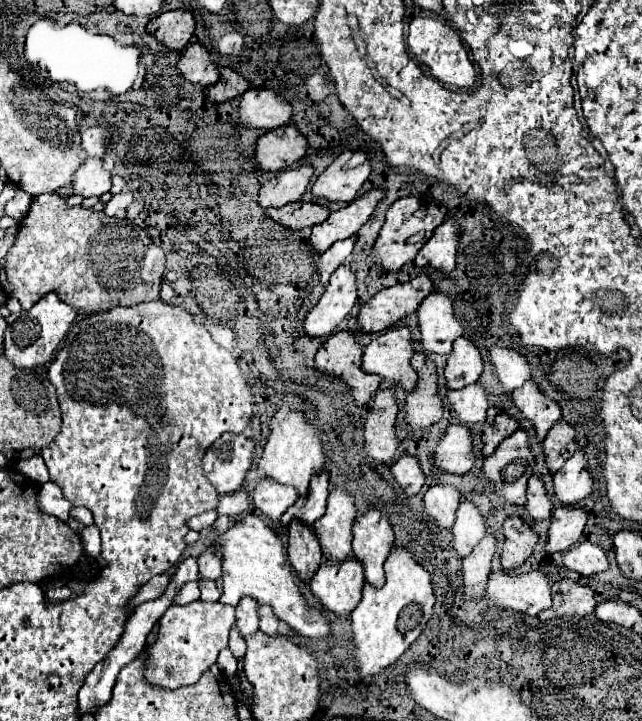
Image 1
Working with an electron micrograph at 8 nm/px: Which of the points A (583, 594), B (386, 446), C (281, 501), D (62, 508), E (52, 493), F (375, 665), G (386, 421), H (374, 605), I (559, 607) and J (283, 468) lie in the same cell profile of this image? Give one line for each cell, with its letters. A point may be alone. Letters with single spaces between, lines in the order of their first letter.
A I
B G
C
D E
F H
J

